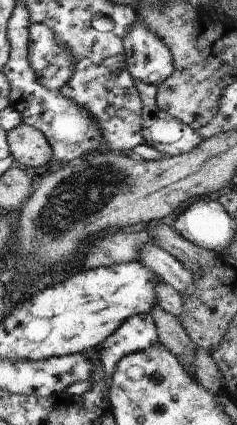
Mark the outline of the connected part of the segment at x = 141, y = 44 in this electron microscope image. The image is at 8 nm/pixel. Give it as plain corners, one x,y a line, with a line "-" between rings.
138,20
122,40
125,71
134,81
158,86
172,73
172,57
166,45

